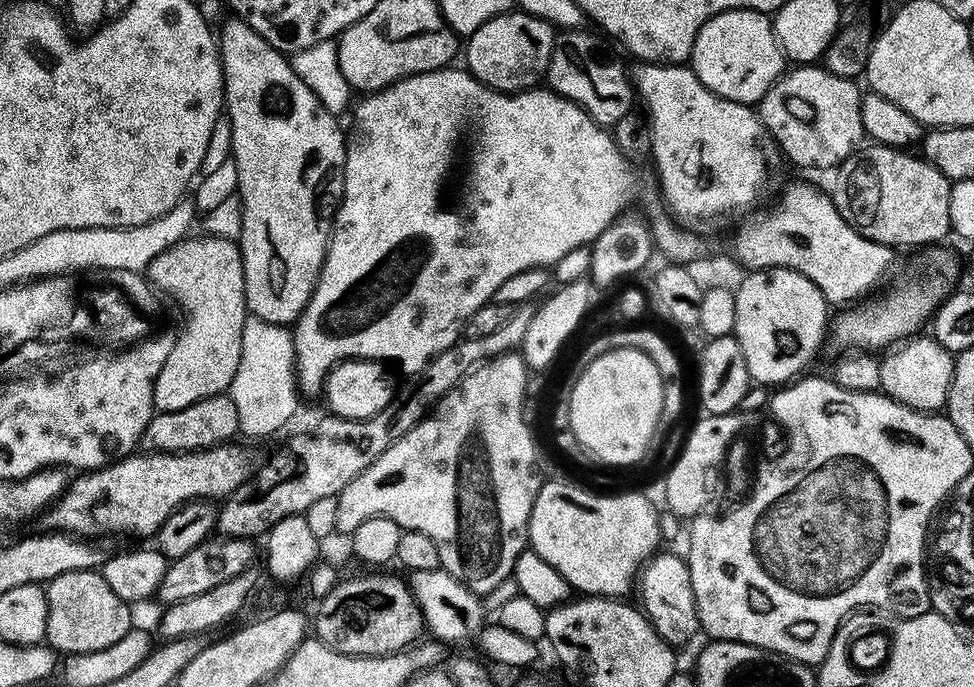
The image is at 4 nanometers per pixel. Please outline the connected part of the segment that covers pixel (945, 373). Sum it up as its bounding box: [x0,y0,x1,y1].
[879,335,955,413]

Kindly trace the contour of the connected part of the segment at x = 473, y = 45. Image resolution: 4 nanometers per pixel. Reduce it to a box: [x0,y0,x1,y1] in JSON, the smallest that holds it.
[462,12,555,92]

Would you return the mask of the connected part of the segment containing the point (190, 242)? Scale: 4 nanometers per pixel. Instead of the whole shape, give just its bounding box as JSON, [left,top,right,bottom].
[146,234,250,412]

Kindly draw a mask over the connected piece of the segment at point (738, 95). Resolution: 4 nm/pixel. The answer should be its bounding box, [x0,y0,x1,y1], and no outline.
[690,8,786,106]

